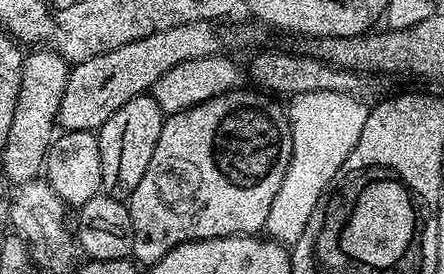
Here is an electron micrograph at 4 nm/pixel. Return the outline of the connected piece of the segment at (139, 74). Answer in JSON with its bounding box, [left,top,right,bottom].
[57,21,256,131]

